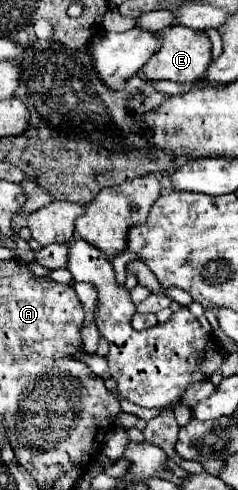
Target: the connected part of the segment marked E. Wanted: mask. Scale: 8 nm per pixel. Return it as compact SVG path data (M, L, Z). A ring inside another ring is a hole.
M171 25L159 31L157 35L161 39L161 49L143 67L143 77L147 81L167 79L175 83L193 83L205 73L207 65L211 63L211 41L205 31L193 31L181 25Z

